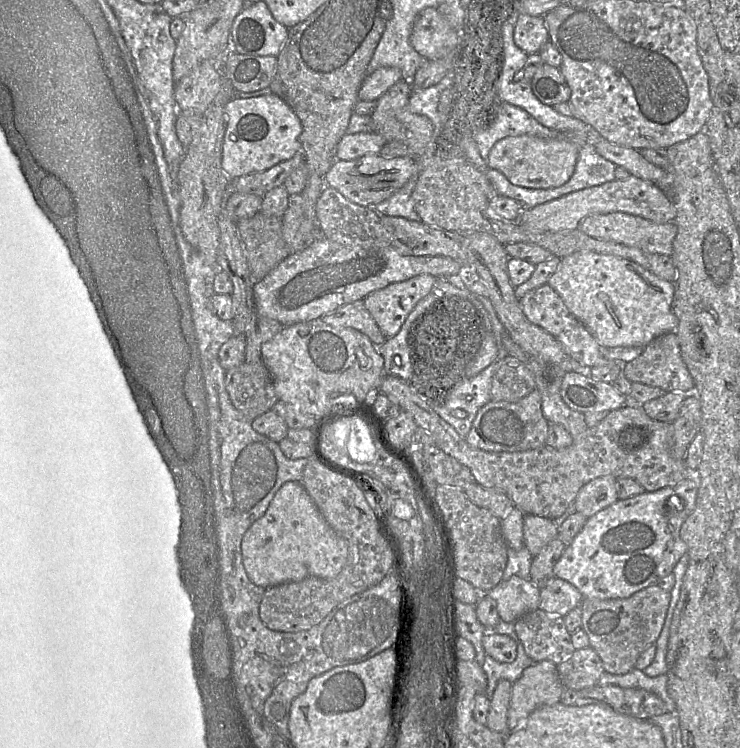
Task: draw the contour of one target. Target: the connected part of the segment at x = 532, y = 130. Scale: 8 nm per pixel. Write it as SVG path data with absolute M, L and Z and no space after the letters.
M498 101L495 105L495 116L490 124L486 128L478 130L473 139L481 158L487 164L488 154L493 145L506 137L529 135L547 139L570 139L569 134L548 129L523 109Z

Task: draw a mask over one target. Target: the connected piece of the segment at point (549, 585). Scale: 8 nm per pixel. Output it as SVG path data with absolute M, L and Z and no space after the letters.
M553 577L540 588L539 609L553 615L565 616L572 609L580 607L583 599L574 585Z

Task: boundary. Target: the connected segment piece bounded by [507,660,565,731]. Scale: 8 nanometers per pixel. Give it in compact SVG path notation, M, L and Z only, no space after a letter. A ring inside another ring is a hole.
M543 660L527 667L512 684L507 720L509 731L519 728L535 709L560 702L564 688L557 665L552 661Z

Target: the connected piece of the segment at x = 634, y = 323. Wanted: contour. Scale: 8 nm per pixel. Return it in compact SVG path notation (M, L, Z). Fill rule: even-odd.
M575 252L561 259L557 271L549 277L546 284L558 293L571 314L595 340L608 349L644 347L663 334L675 332L678 326L678 319L671 307L675 285L627 259L596 252Z

